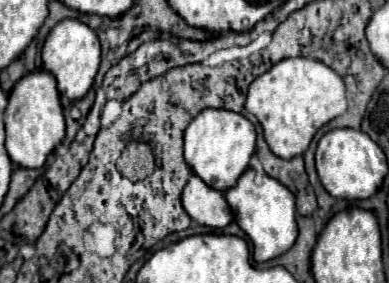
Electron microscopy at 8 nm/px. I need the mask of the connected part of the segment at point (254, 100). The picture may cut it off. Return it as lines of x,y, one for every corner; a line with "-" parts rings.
308,57
282,59
252,81
246,109
258,117
272,153
280,159
292,159
308,149
314,133
322,125
346,111
346,85
342,77
322,61

